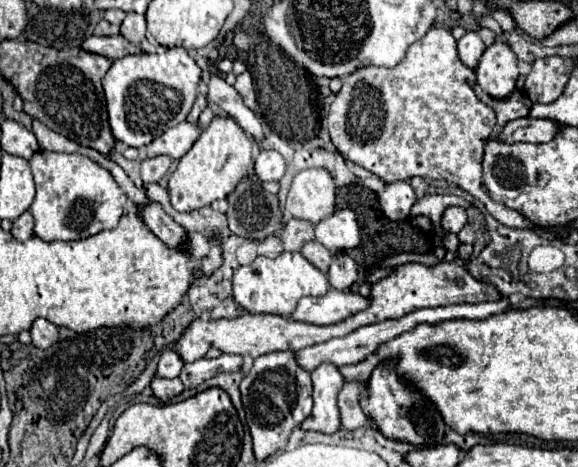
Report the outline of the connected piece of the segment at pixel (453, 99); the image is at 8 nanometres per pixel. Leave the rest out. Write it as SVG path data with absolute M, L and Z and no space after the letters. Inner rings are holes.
M430 28L422 40L410 46L406 58L396 68L390 70L390 68L366 66L352 72L344 80L342 90L336 94L334 102L330 104L328 134L334 142L336 152L344 160L364 166L366 170L374 172L386 182L410 180L414 176L446 180L458 184L462 190L480 200L486 206L486 210L504 226L536 228L536 224L528 222L520 212L514 212L510 208L504 208L502 204L492 202L482 188L484 140L490 140L496 134L498 126L494 110L476 98L474 84L476 84L476 74L460 62L456 52L456 40L450 34L450 30Z

